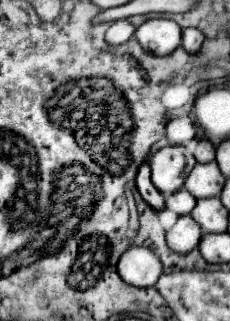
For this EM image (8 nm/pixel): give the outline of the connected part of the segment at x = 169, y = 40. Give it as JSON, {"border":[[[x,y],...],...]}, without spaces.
{"border":[[[168,18],[146,20],[136,30],[136,38],[142,44],[142,48],[158,56],[172,54],[180,46],[180,36],[182,36],[180,26]]]}

